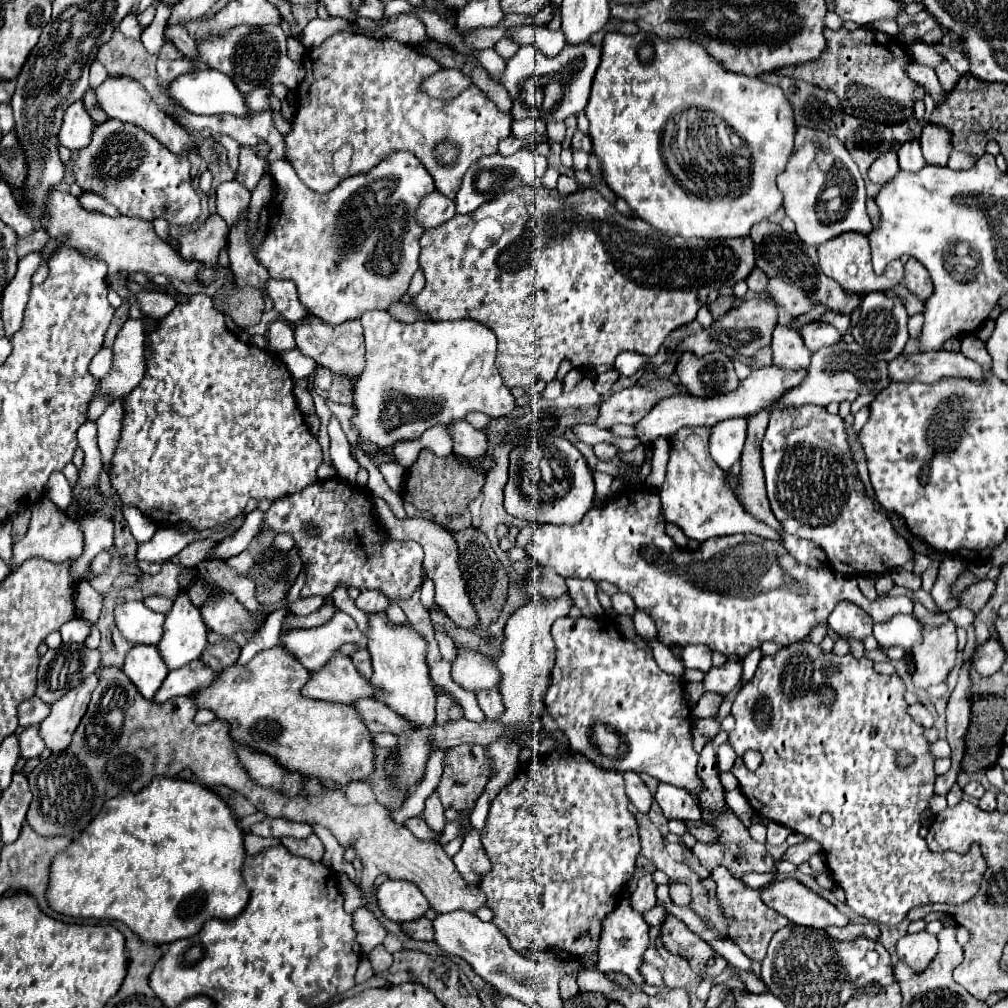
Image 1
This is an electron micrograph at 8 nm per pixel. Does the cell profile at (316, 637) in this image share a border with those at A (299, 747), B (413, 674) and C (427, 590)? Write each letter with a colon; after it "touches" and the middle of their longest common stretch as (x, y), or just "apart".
A: touches (295, 657)
B: touches (364, 637)
C: apart

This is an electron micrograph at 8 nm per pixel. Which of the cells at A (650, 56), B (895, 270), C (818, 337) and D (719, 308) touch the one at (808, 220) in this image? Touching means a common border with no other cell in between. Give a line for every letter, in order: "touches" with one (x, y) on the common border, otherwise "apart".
A: touches (785, 169)
B: touches (837, 236)
C: apart
D: apart

